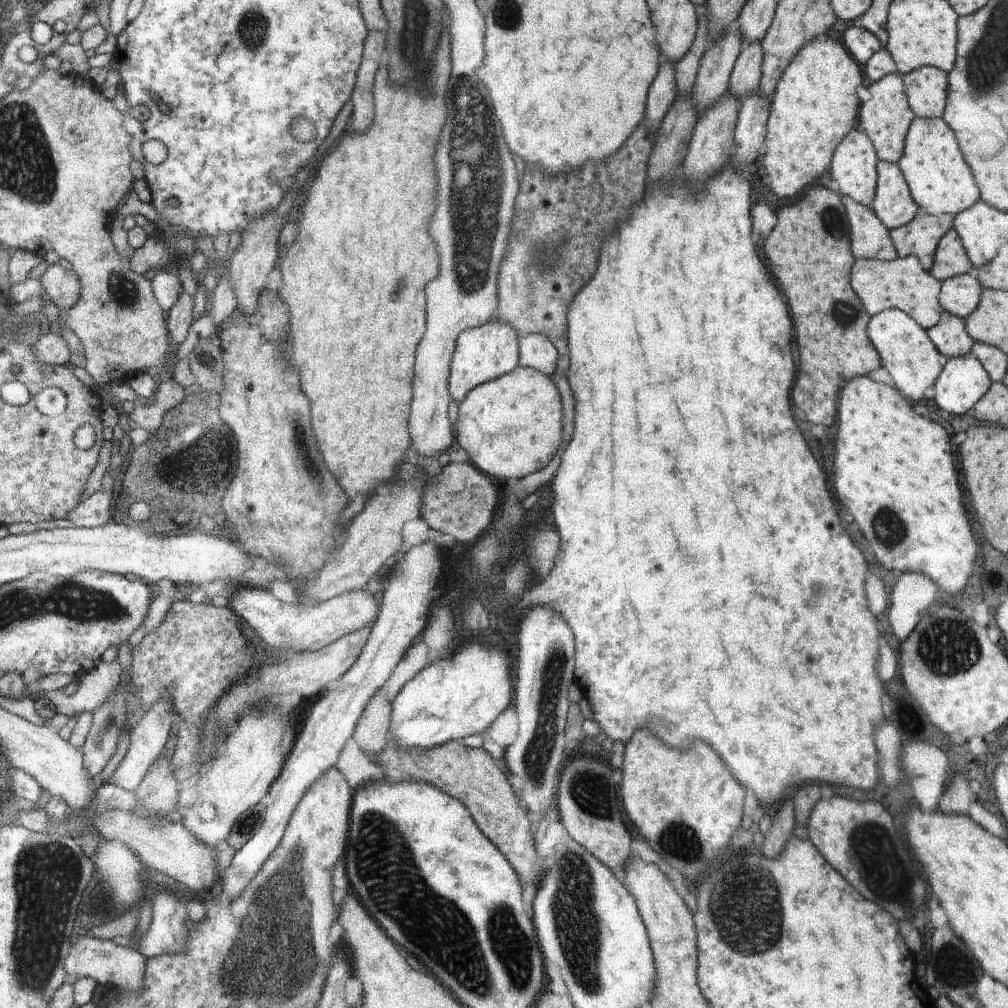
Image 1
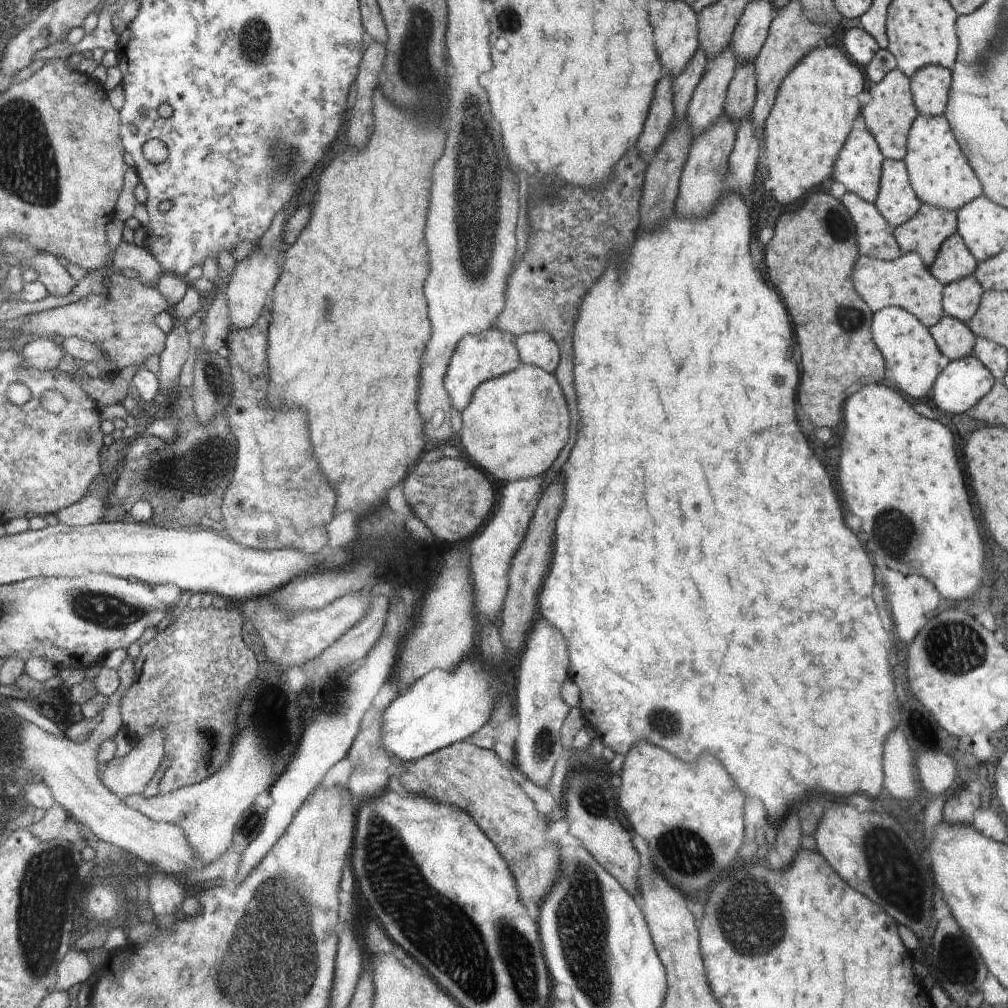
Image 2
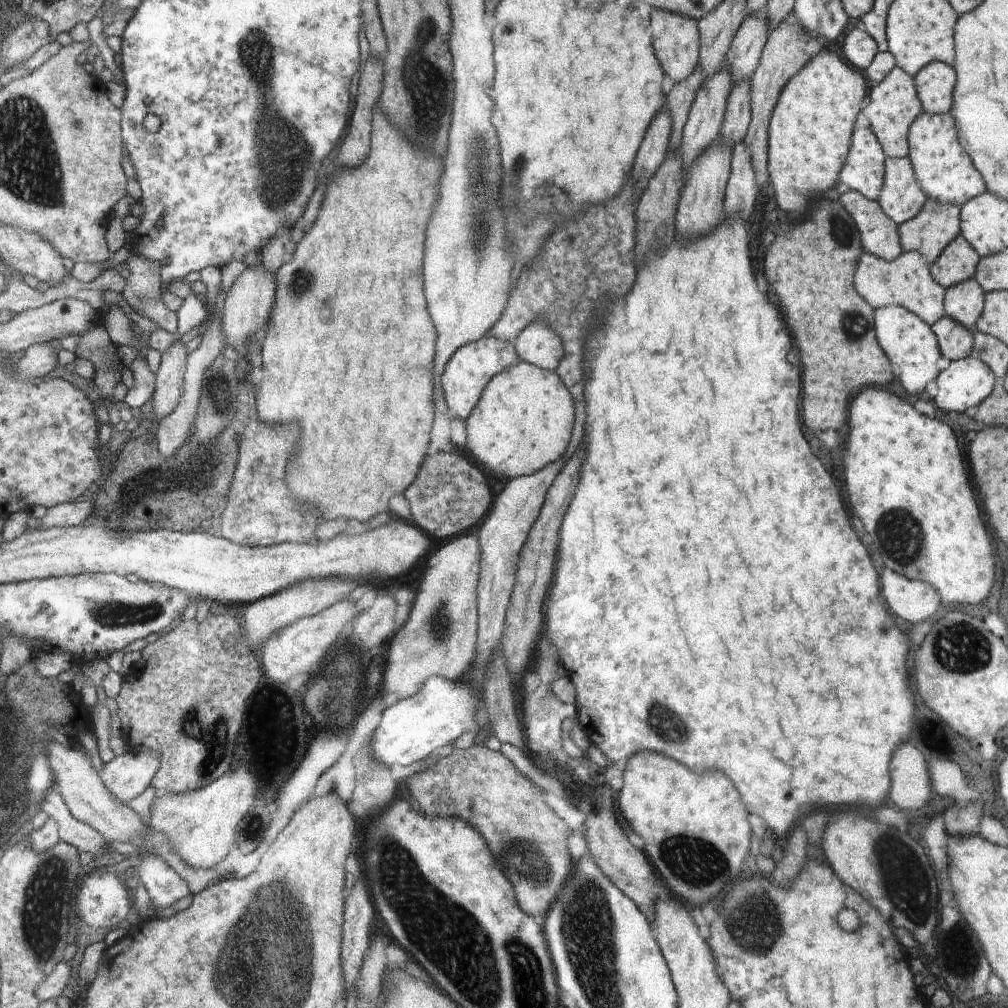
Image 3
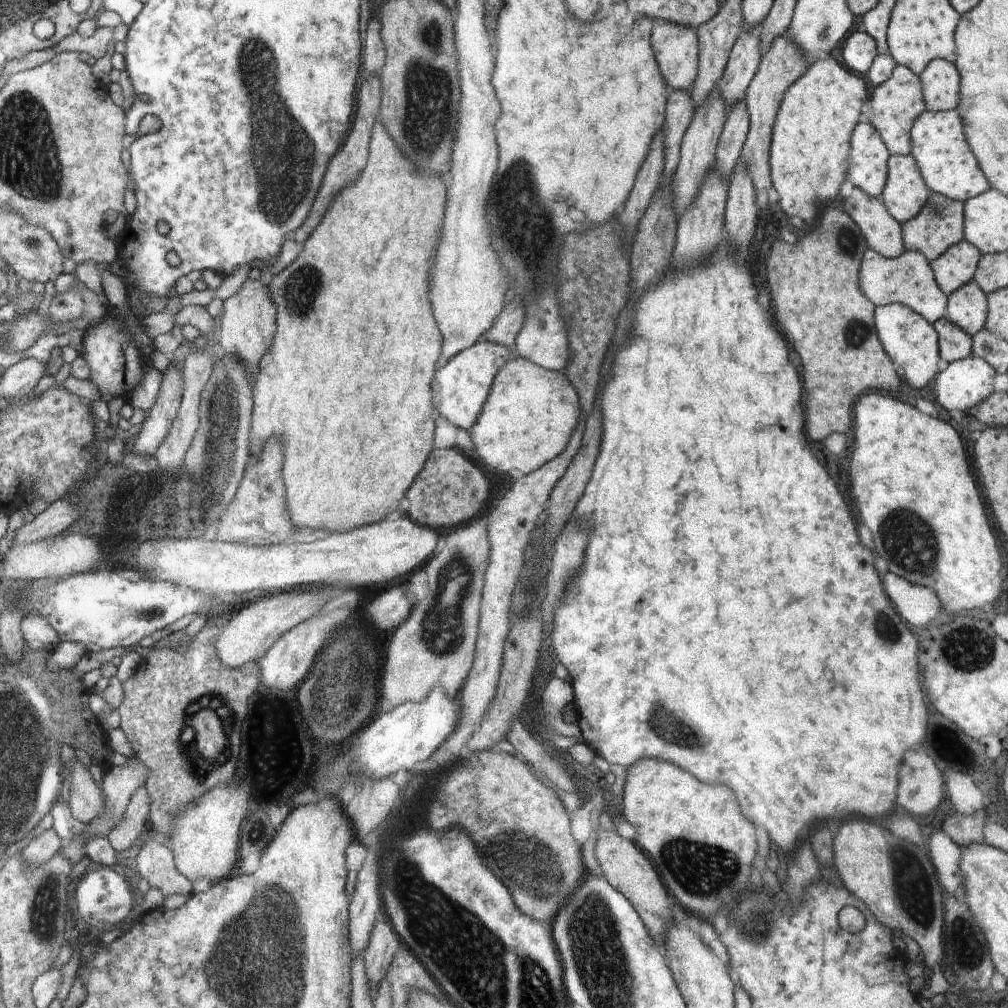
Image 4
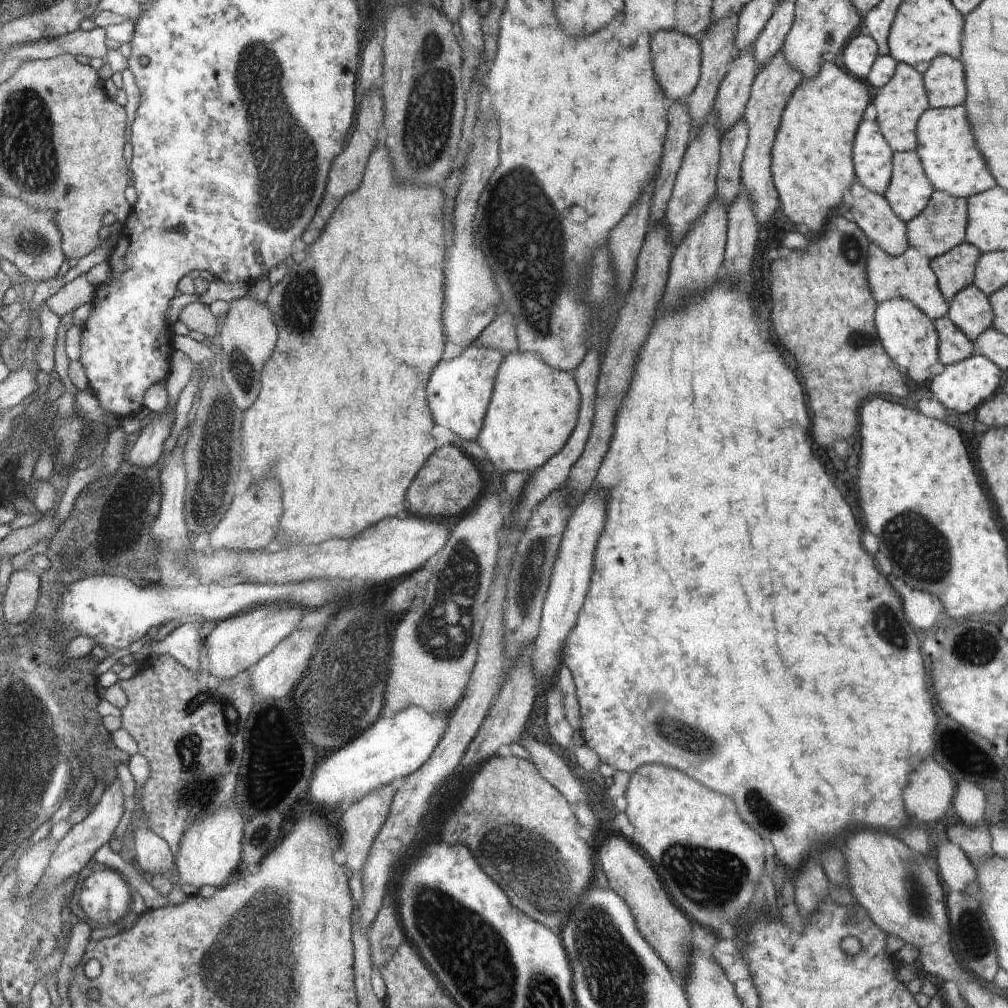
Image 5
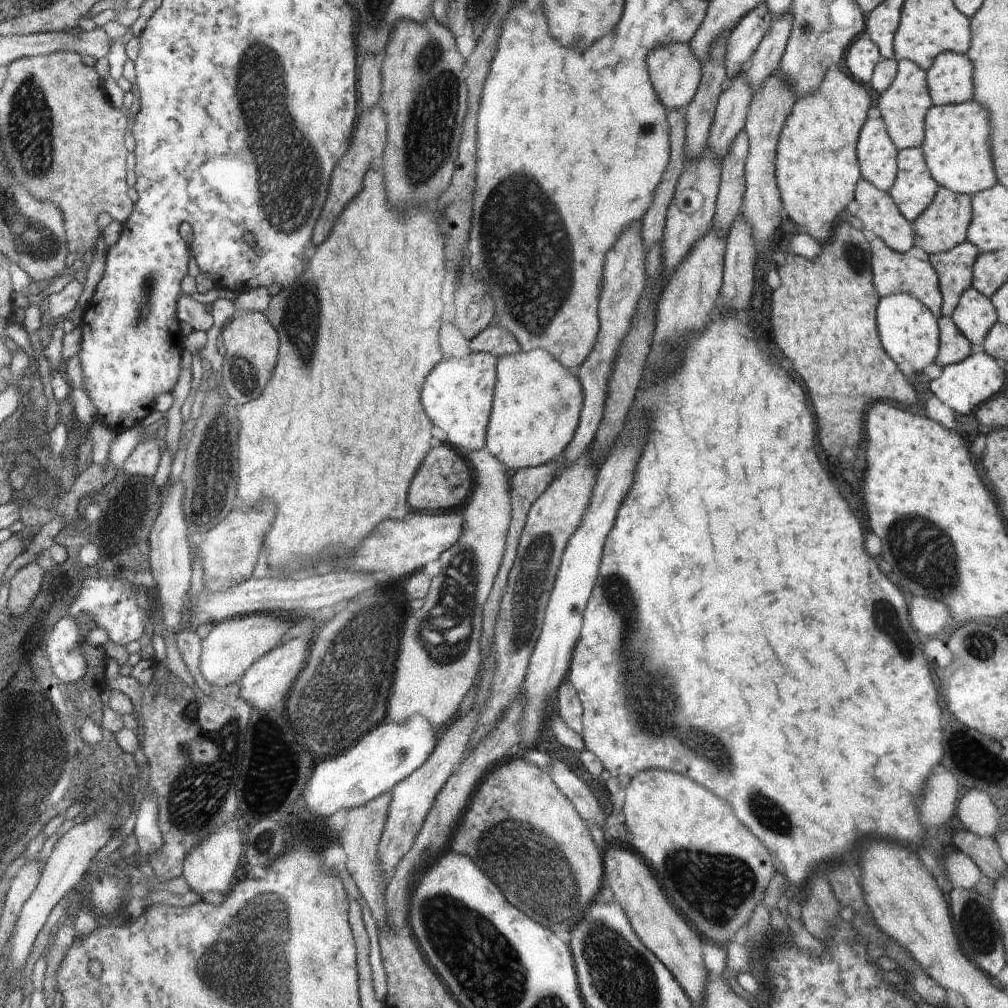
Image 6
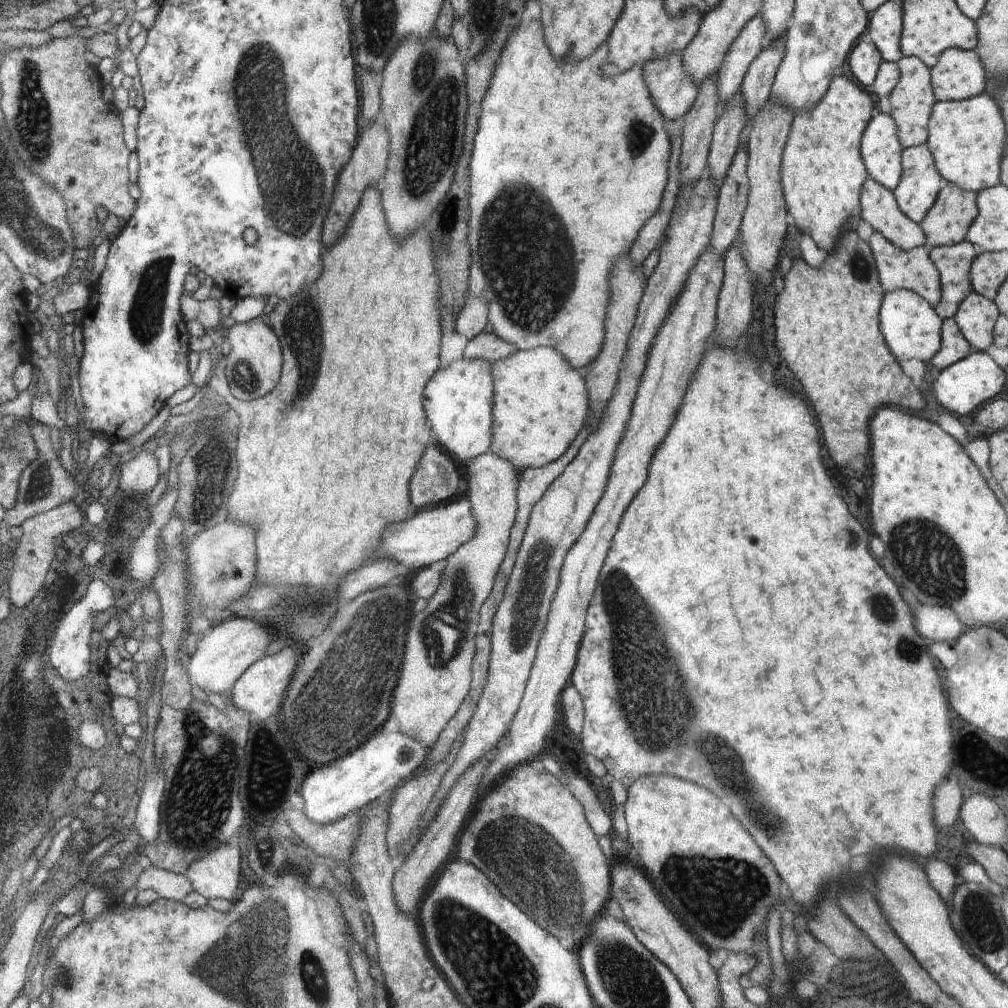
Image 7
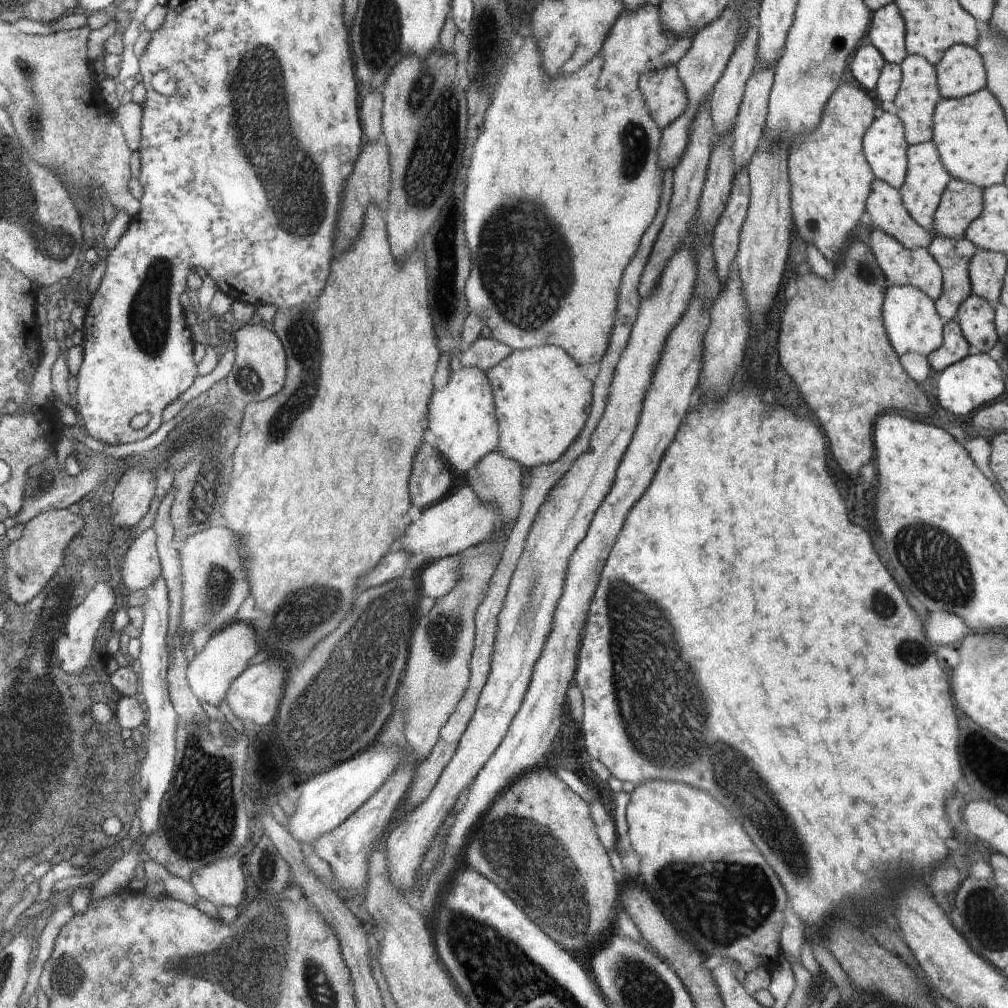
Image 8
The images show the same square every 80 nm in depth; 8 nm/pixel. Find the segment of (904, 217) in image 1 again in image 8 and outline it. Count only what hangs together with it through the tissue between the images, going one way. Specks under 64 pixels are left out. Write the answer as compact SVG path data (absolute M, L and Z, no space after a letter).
M932 140L907 148L907 167L904 184L899 188L902 204L909 215L933 235L933 218L939 208L941 196L952 178L940 160L936 145Z

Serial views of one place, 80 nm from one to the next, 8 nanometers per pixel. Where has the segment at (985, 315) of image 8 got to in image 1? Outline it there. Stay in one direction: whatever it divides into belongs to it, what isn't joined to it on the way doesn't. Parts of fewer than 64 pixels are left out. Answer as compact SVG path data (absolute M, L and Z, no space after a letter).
M975 272L947 278L941 282L940 306L944 311L964 320L976 310L982 289Z

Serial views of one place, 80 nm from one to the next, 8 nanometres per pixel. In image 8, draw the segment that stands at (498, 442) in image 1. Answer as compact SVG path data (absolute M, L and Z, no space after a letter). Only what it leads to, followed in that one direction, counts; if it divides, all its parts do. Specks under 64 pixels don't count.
M556 345L513 349L509 357L486 373L492 383L494 402L498 402L497 418L502 418L502 446L498 446L498 452L518 461L525 470L552 464L564 456L585 428L593 402L593 384L582 375L572 356Z

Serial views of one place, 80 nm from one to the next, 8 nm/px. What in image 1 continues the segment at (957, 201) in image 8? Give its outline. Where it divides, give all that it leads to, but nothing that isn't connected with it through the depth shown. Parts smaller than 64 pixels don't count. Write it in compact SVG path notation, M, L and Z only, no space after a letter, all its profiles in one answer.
M919 208L908 224L889 230L897 256L915 256L922 268L929 271L934 262L938 241L952 227L953 218L954 215L948 213L929 215Z

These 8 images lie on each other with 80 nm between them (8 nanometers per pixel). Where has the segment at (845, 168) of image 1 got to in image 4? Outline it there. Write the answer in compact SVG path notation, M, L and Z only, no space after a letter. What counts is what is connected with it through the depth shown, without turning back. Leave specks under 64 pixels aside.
M862 122L862 126L854 130L850 158L850 182L866 191L866 194L880 197L888 178L887 160L890 154L872 122Z

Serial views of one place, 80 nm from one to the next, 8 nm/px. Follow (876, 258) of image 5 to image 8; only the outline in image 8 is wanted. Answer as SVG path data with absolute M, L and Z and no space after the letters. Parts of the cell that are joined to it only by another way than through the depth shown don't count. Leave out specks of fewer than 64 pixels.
M873 228L870 233L868 245L873 249L873 253L877 257L888 286L912 285L918 290L922 290L934 302L938 300L938 297L942 294L943 274L940 266L932 258L927 248L908 250L895 238L876 228Z

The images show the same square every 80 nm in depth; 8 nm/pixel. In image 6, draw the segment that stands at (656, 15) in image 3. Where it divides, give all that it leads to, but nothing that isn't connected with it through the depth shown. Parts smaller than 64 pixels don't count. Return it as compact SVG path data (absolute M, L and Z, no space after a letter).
M670 43L657 46L649 54L649 77L654 90L665 103L667 109L679 109L692 102L700 80L700 61L689 43Z

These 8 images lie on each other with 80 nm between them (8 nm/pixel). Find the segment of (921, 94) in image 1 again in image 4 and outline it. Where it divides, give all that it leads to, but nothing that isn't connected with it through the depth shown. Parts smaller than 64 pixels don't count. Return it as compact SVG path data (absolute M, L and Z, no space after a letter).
M934 59L919 74L928 111L949 111L958 106L960 75L954 64Z

